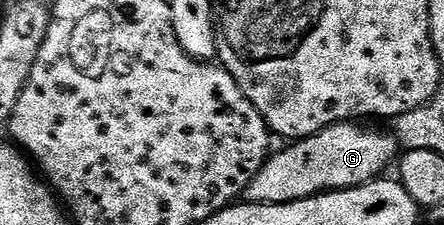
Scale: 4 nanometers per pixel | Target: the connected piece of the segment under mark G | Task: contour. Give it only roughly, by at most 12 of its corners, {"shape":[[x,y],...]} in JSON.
{"shape":[[332,124],[273,153],[247,204],[285,204],[377,179],[391,133]]}

